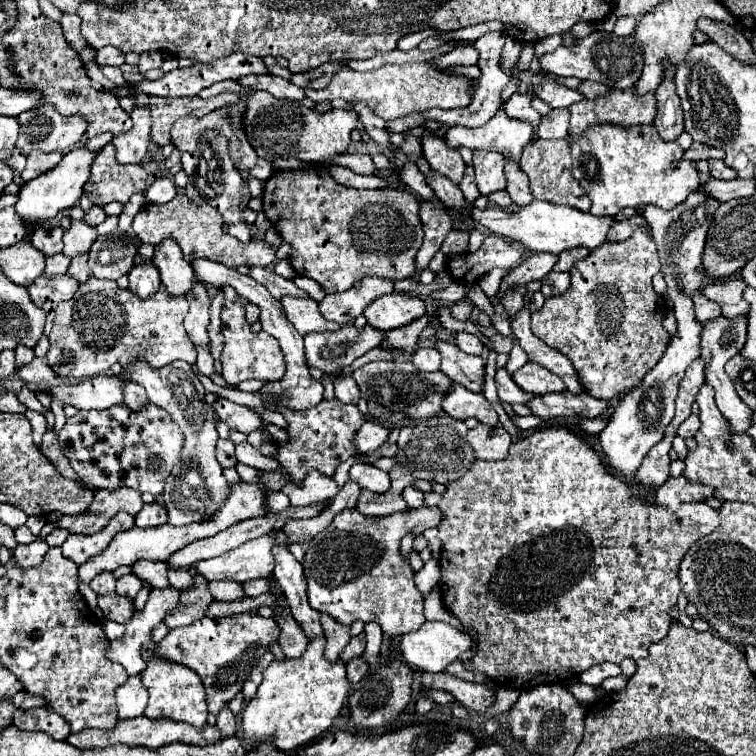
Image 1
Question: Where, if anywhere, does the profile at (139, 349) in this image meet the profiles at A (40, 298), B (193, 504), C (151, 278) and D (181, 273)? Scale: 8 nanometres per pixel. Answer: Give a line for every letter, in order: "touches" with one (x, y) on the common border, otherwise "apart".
A: touches (58, 304)
B: touches (158, 368)
C: touches (143, 297)
D: touches (172, 294)

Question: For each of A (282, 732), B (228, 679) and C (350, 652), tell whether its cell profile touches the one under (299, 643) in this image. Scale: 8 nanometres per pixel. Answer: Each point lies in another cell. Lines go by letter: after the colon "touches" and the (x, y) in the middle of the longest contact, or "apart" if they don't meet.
A: touches (300, 654)
B: touches (278, 627)
C: apart

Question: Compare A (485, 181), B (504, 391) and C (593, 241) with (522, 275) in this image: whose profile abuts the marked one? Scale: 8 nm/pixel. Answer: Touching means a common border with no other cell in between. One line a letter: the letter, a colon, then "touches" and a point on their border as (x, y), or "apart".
A: apart
B: apart
C: touches (546, 252)

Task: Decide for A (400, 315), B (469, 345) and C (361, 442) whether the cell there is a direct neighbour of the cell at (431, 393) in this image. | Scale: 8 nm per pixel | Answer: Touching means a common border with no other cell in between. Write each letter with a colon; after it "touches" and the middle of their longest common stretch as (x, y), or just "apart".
A: apart
B: apart
C: touches (381, 423)

